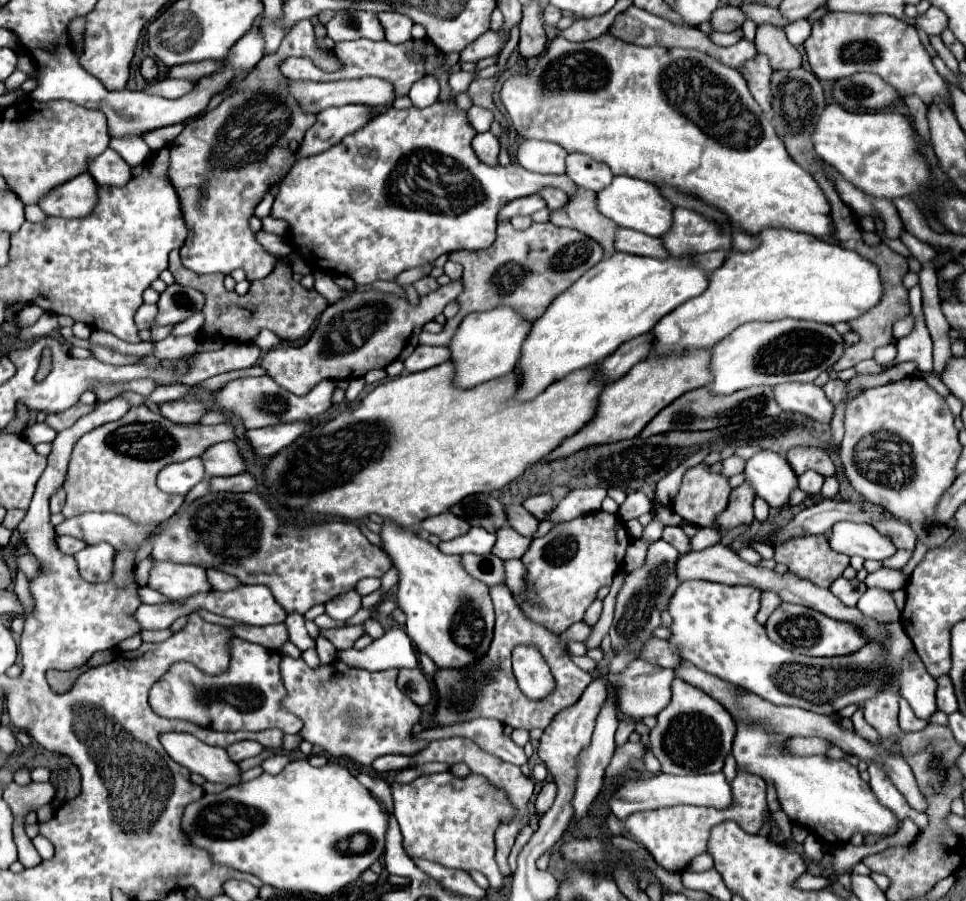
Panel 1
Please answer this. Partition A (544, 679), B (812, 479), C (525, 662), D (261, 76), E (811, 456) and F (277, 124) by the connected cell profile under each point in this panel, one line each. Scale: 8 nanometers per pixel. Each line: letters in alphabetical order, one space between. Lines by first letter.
A C
B
D F
E

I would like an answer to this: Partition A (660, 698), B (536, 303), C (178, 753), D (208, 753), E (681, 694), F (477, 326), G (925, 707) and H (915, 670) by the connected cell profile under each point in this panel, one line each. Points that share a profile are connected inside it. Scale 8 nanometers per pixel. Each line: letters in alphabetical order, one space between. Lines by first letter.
A
B
C D
E
F
G H

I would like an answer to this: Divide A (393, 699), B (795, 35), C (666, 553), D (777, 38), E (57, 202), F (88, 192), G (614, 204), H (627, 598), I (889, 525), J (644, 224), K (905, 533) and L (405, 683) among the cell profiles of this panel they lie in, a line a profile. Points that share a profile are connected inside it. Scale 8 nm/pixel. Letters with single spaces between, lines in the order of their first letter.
A
B
C H
D
E F
G J
I K
L

